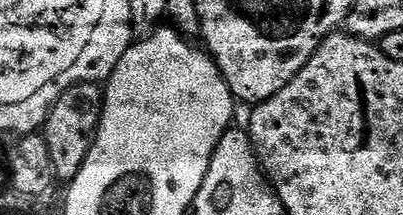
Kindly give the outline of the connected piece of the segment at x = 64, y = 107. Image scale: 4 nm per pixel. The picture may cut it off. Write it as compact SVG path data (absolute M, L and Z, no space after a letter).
M80 82L67 88L67 92L63 92L63 96L59 96L59 100L49 110L43 127L43 137L47 140L47 148L51 152L54 175L60 181L62 178L62 183L72 182L79 168L83 168L93 146L93 138L97 135L104 107L102 87L96 82Z

